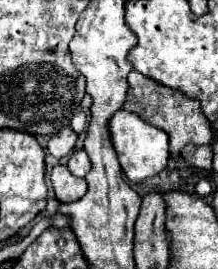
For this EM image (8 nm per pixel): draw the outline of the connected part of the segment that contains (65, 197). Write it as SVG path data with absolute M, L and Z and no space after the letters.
M54 166L50 180L58 202L74 202L86 192L86 180L72 176L66 166Z

